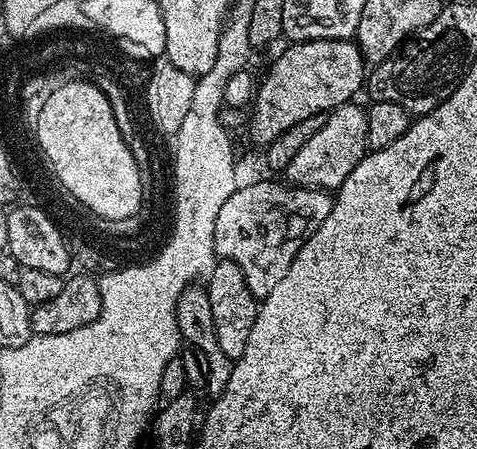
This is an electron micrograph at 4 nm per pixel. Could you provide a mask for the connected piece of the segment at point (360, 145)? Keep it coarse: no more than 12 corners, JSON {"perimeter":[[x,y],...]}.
{"perimeter":[[333,108],[287,179],[340,189],[369,151],[367,111]]}

